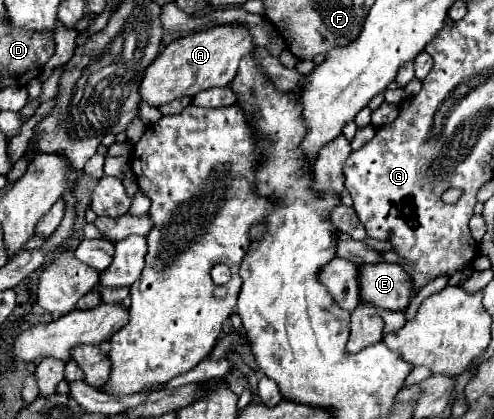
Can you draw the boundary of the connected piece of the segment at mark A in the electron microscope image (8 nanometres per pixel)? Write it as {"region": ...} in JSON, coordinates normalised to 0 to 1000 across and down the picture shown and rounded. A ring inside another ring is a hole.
{"region":[[[490,57],[470,62],[425,62],[389,76],[372,91],[344,100],[316,143],[296,162],[291,191],[283,200],[283,229],[304,253],[340,248],[368,229],[393,229],[405,215],[433,205],[462,205],[482,172],[482,153],[514,119],[510,81]]]}

